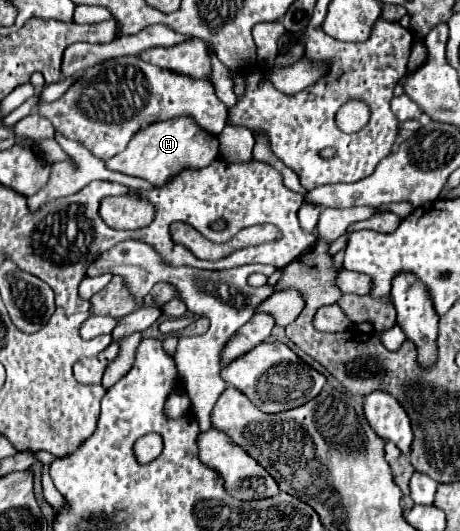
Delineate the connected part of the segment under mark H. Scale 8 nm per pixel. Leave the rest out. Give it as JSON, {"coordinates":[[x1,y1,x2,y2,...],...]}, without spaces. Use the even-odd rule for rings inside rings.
{"coordinates":[[175,118,169,122,161,122,161,124,139,130,131,138,127,148,115,158,107,160,105,166,113,172,143,178,159,188,159,186,165,186,175,174,181,174,183,170,209,166,217,158,217,152,219,152,217,138,199,130,199,126,195,126,189,118]]}

